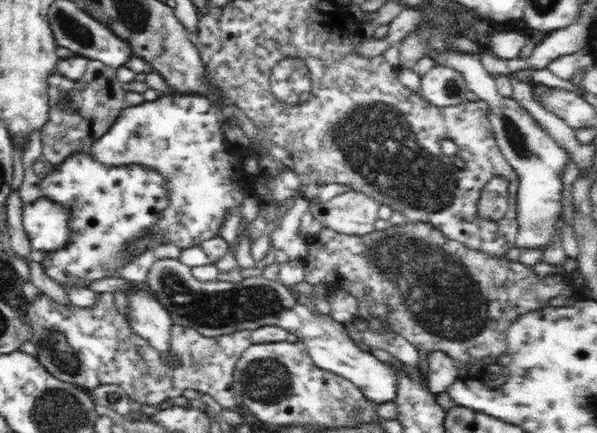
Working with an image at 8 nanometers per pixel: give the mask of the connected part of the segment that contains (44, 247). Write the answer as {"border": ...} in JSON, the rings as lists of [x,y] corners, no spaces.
{"border":[[[46,198],[32,199],[22,205],[22,227],[32,251],[48,252],[67,243],[68,212]]]}

